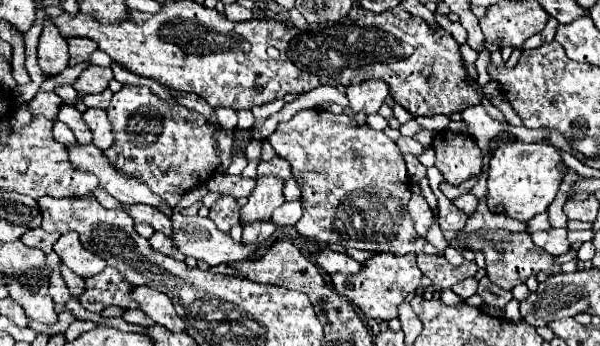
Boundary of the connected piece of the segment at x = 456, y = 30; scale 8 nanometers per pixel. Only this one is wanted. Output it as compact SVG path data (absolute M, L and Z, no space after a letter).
M435 17L435 19L447 33L451 33L455 37L457 43L465 43L465 29L459 23L451 23L447 17Z

